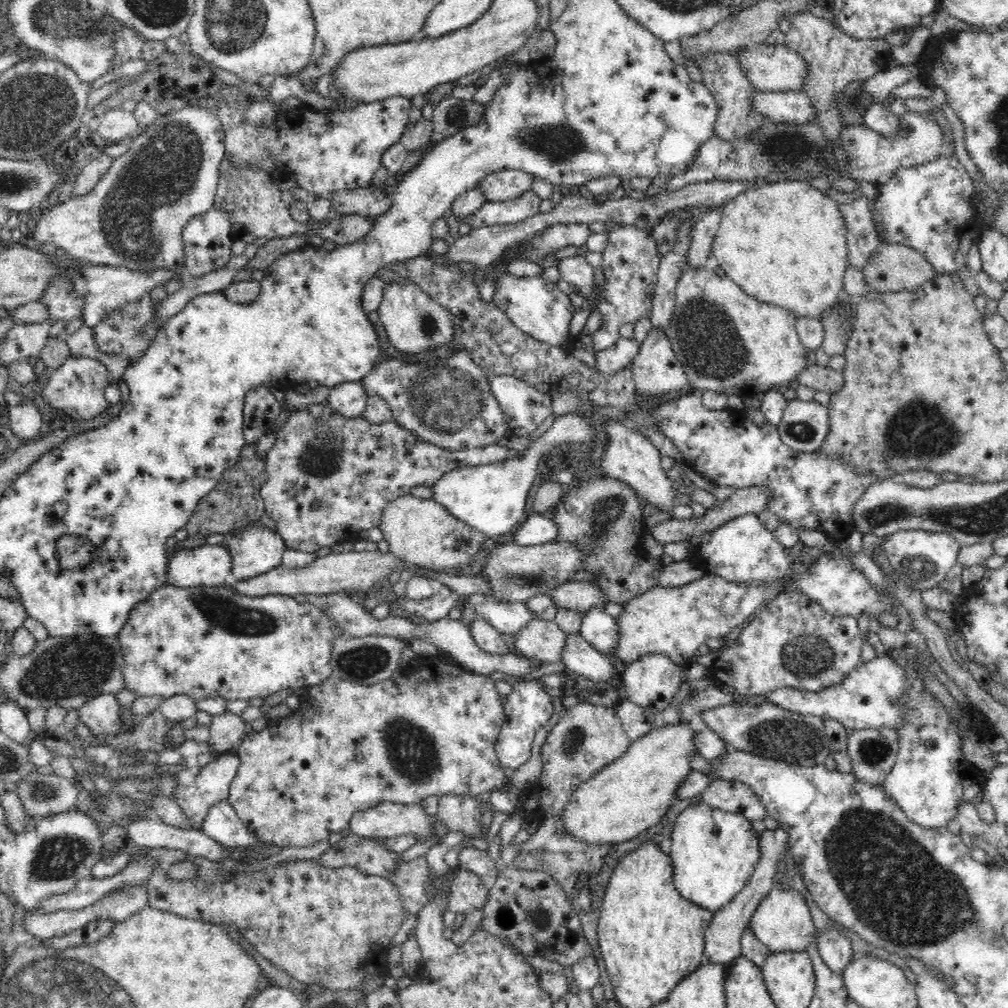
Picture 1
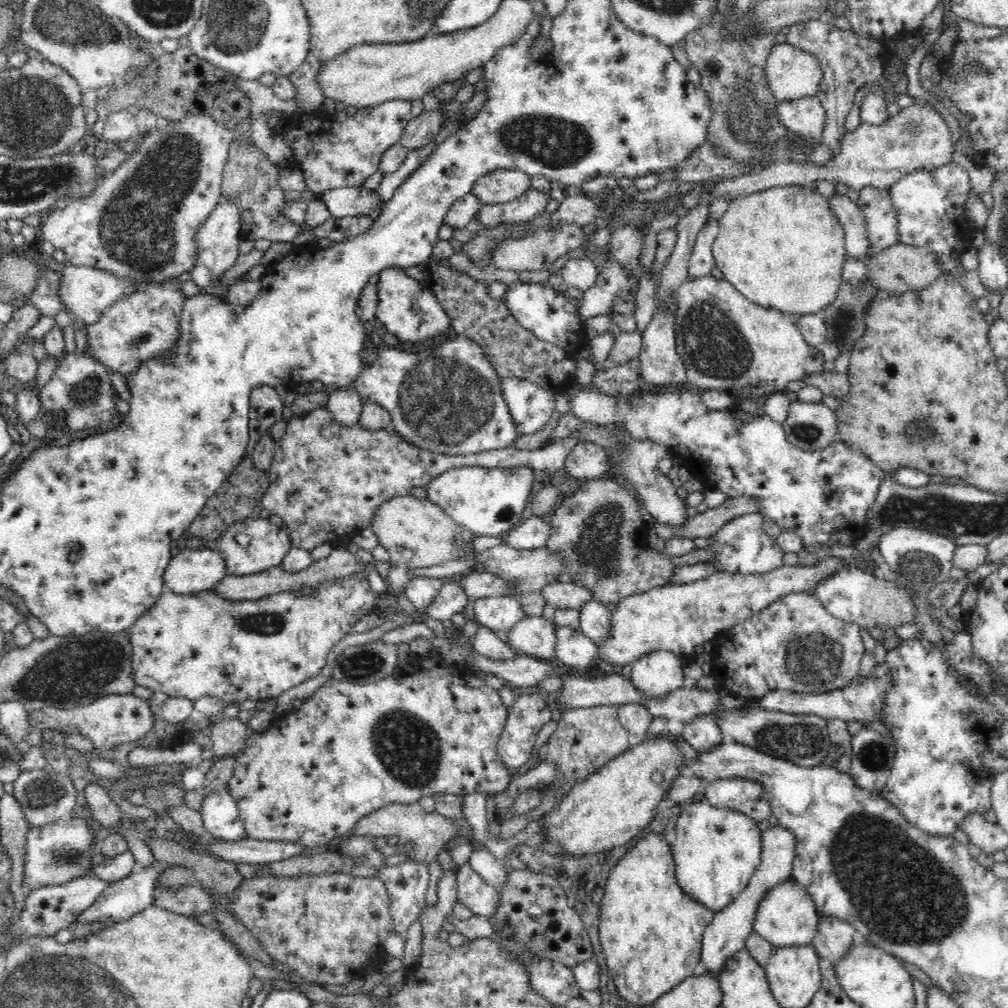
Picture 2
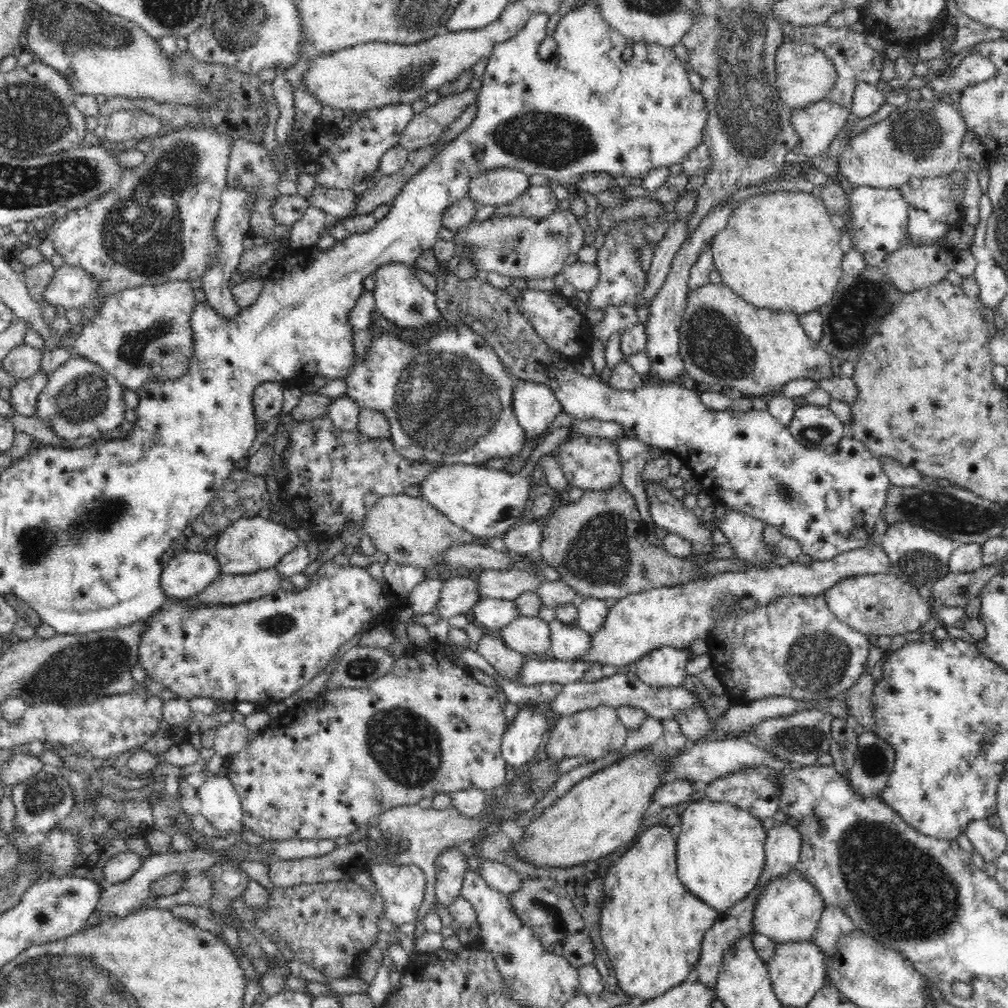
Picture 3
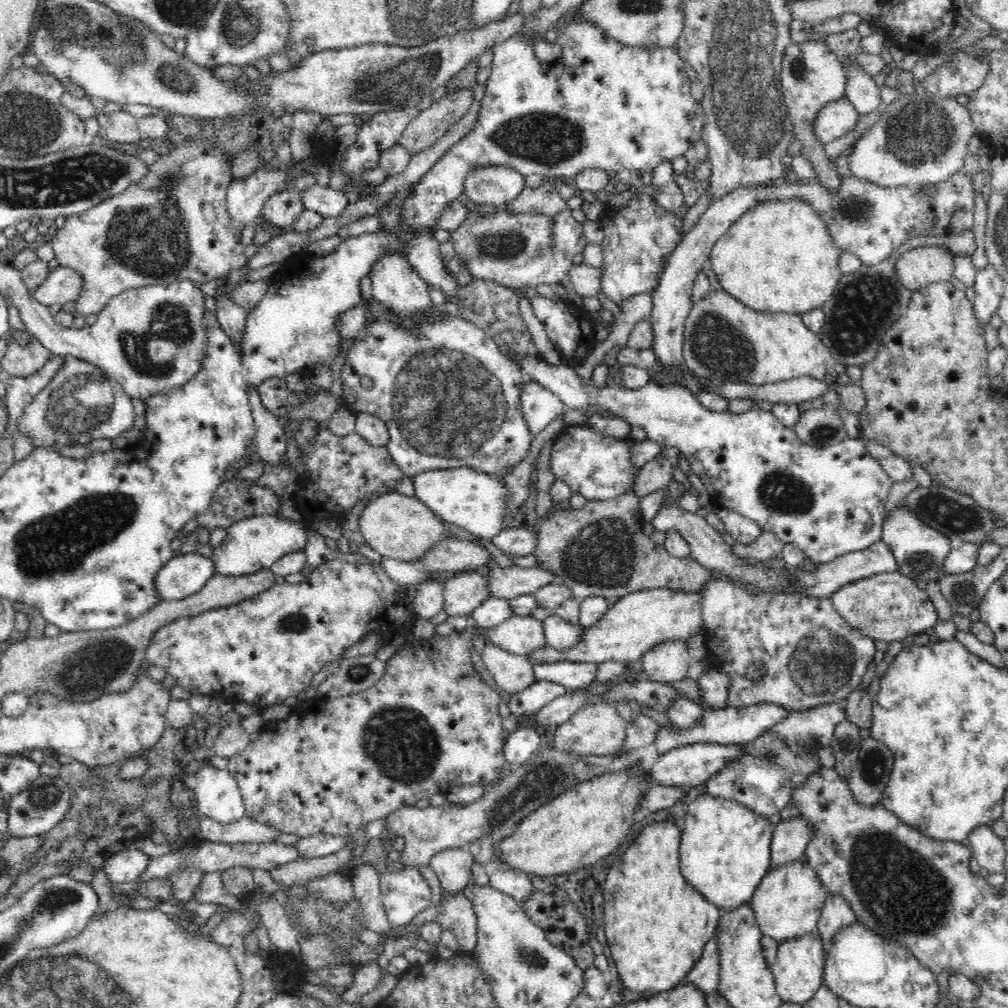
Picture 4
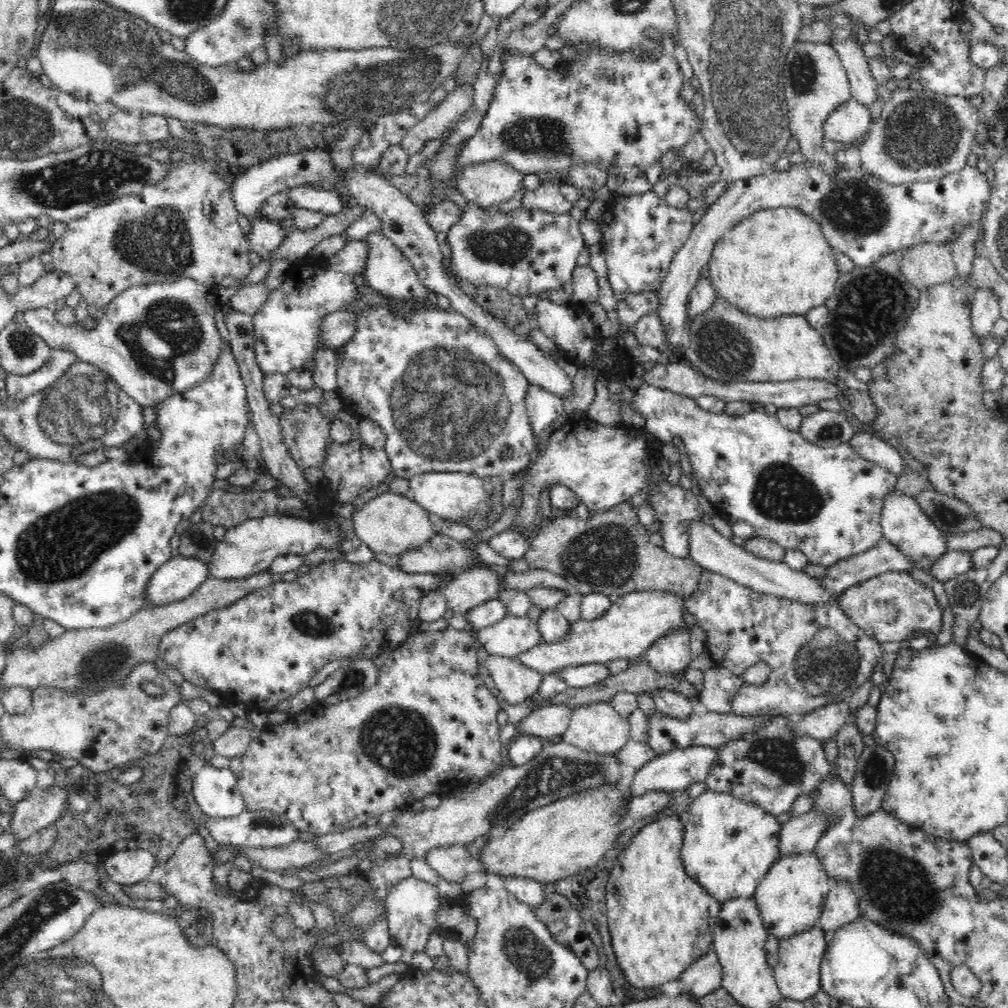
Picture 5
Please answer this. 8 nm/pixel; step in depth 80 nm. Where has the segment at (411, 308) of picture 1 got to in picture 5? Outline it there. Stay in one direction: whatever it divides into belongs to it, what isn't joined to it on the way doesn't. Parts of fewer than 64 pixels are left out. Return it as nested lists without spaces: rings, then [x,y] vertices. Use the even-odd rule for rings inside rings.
[[[381,231],[368,234],[365,242],[369,243],[367,268],[363,273],[366,277],[367,285],[372,287],[372,290],[375,290],[379,295],[384,296],[384,298],[390,298],[390,300],[401,300],[404,302],[414,300],[426,304],[431,291],[422,285],[411,262],[402,255],[398,247],[390,239],[386,238]]]

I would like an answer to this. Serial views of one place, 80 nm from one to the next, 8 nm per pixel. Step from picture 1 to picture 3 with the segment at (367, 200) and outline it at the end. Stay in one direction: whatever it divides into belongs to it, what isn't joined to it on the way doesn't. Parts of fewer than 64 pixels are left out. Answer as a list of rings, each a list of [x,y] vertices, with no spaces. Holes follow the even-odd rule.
[[[317,186],[310,197],[309,205],[316,205],[322,209],[330,220],[345,219],[350,216],[361,196],[358,196],[352,189],[325,188]]]

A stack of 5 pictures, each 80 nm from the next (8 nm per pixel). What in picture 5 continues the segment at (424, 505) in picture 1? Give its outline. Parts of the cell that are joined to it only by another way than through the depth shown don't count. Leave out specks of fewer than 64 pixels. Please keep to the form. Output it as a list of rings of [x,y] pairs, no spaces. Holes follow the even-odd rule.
[[[386,491],[371,498],[353,515],[354,529],[361,542],[374,553],[400,556],[410,550],[416,550],[426,544],[430,538],[439,534],[439,530],[430,522],[429,512],[418,502],[401,494]]]

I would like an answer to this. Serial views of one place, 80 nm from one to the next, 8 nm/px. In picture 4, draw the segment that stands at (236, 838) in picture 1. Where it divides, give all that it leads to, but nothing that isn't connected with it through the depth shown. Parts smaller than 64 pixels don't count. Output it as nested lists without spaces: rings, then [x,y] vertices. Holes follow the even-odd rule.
[[[207,762],[196,766],[194,788],[199,813],[219,822],[232,824],[245,815],[244,798],[228,769],[216,769]]]

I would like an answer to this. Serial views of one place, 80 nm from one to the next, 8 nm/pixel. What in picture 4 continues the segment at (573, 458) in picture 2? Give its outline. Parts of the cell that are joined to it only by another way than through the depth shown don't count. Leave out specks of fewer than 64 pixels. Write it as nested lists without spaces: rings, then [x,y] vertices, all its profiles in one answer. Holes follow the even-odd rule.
[[[587,424],[565,426],[552,440],[551,470],[556,479],[564,481],[573,492],[582,494],[587,501],[601,501],[617,497],[631,489],[638,476],[637,468],[630,462],[629,442],[631,438],[614,438],[600,434]]]

